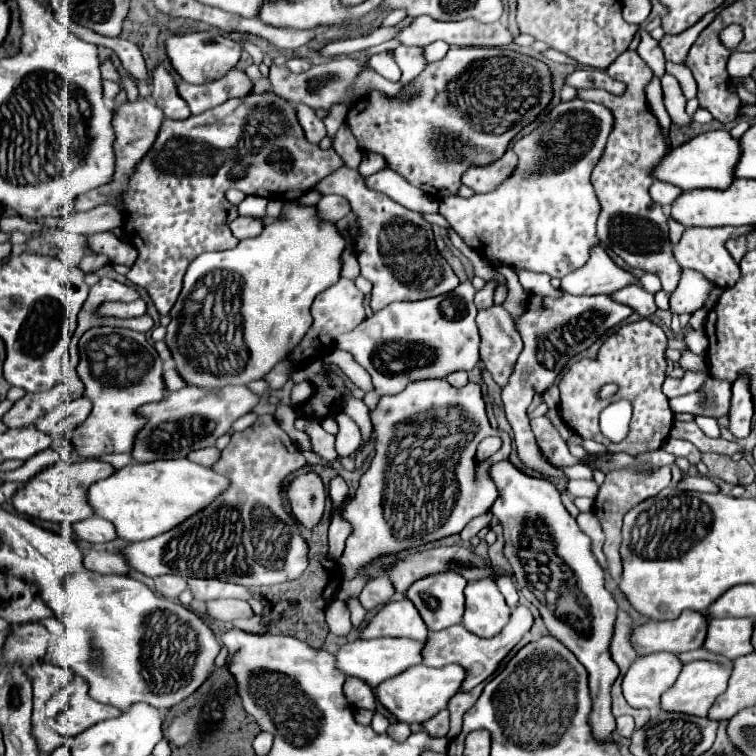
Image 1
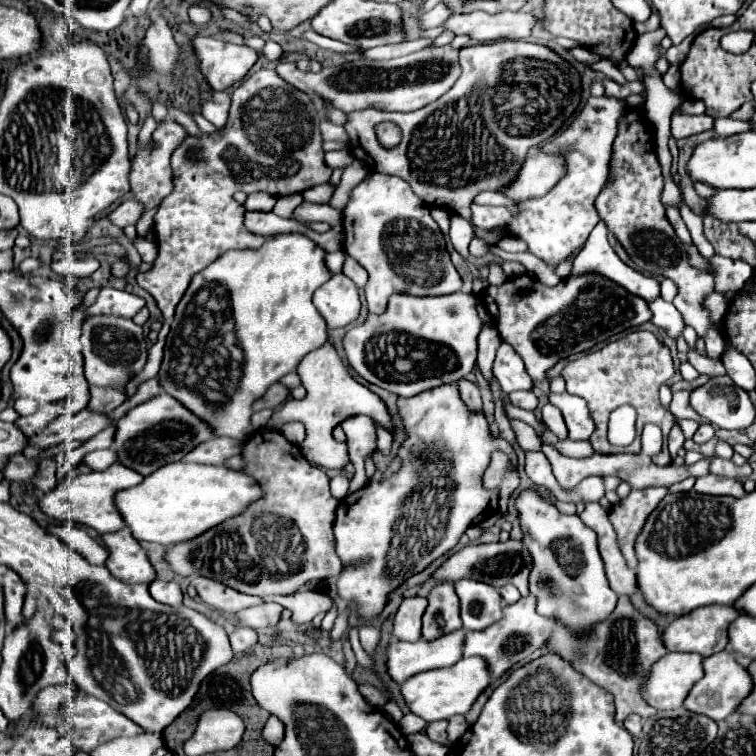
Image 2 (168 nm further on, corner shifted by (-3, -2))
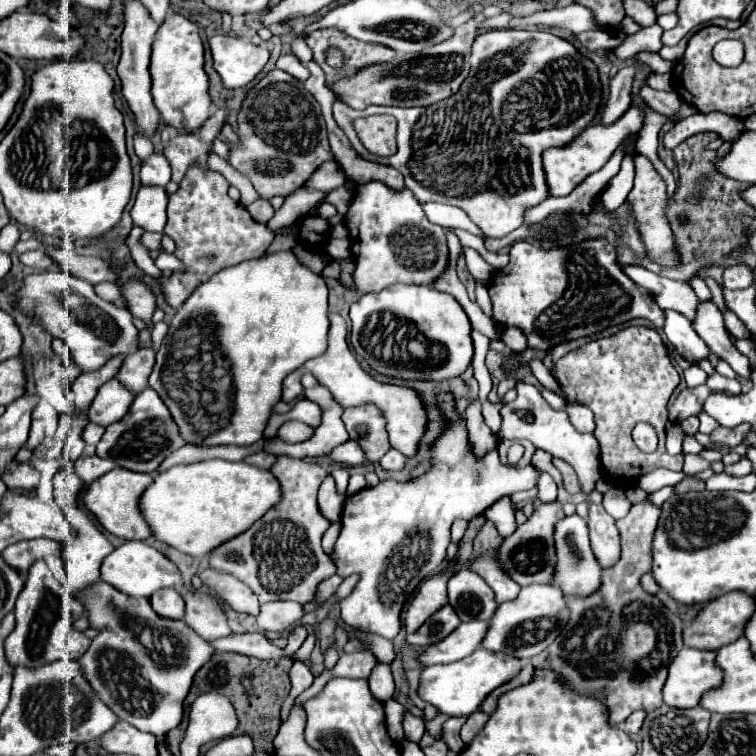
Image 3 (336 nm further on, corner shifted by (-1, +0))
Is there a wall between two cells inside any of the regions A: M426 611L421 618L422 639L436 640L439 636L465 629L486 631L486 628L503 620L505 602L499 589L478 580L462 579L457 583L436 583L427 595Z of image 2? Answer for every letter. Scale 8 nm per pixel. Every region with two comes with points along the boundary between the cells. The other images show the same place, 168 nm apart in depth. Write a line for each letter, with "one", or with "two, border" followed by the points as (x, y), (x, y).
A: two, border (454, 583), (455, 594), (459, 600), (460, 619), (463, 628)

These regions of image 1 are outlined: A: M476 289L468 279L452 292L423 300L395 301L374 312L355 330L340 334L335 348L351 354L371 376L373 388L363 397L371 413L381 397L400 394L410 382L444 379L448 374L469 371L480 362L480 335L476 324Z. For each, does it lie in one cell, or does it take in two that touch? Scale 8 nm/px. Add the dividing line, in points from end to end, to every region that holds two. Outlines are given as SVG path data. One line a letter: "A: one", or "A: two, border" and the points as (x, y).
A: one

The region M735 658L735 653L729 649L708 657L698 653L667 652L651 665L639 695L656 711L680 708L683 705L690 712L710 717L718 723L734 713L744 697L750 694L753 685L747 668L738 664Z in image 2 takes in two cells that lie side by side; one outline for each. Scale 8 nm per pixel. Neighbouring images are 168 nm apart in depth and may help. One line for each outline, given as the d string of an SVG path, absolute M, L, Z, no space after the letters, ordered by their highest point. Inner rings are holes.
M729 649L703 657L704 676L692 686L688 696L684 699L683 706L690 712L710 717L716 723L729 716L730 713L734 713L740 702L744 700L744 697L750 694L753 685L747 668L738 664L735 658L735 653Z
M667 652L651 665L639 695L656 711L680 708L692 686L704 676L702 661L703 657L698 653Z

